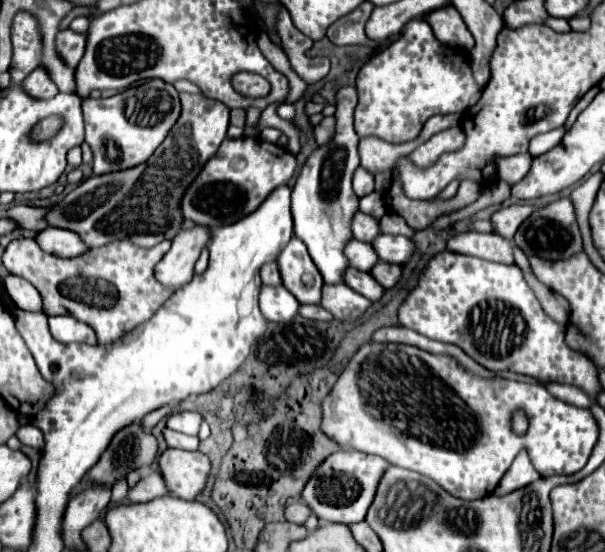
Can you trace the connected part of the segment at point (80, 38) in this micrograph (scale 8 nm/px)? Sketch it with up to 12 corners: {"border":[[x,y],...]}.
{"border":[[62,30],[56,48],[68,64],[78,66],[86,32]]}

